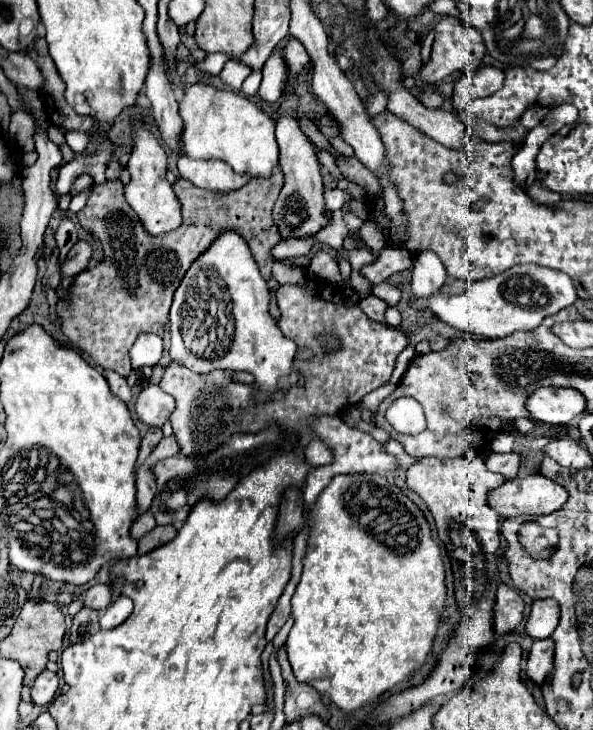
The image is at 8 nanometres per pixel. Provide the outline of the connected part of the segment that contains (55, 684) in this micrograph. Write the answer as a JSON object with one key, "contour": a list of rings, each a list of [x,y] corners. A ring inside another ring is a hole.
{"contour":[[[43,670],[31,686],[31,698],[35,704],[49,704],[55,698],[57,690],[59,690],[59,676],[55,672]]]}

